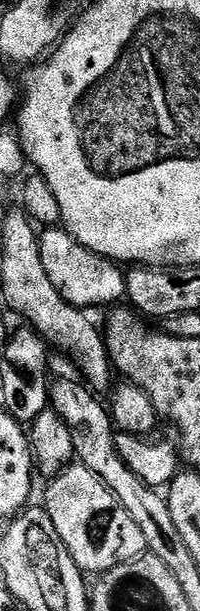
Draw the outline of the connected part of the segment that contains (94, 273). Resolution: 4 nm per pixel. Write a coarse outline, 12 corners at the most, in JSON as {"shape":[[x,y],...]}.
{"shape":[[46,228],[39,255],[51,285],[74,307],[113,305],[124,270],[64,228]]}

